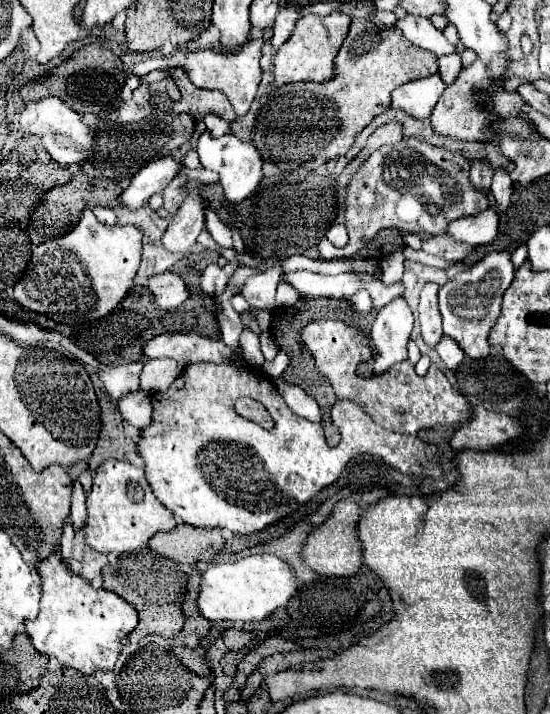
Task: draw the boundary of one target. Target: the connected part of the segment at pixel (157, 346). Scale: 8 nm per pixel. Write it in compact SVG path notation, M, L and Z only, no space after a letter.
M160 334L142 344L142 358L174 358L182 366L194 362L232 362L240 364L222 340L190 334Z

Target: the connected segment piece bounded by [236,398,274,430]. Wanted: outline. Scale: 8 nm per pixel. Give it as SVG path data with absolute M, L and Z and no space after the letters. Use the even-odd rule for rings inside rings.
M240 398L238 402L236 402L236 412L240 414L240 416L246 416L248 420L254 420L256 424L260 424L262 428L266 428L266 430L270 430L274 424L272 424L272 418L270 418L270 414L268 414L268 410L258 402L258 400L254 400L254 398Z

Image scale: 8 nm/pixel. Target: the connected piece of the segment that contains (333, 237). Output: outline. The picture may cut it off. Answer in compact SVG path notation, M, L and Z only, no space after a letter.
M336 212L336 220L332 222L332 226L324 234L324 238L328 238L334 246L344 246L348 242L348 234L346 234L346 226L344 226L344 212Z

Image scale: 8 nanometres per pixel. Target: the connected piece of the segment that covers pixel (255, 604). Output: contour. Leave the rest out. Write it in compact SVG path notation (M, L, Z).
M252 554L246 558L240 558L236 562L220 562L220 564L210 564L208 570L202 572L202 594L198 594L198 610L206 620L226 620L226 622L258 622L266 618L270 612L276 608L284 606L298 590L298 582L286 562L282 562L278 556L272 554Z

